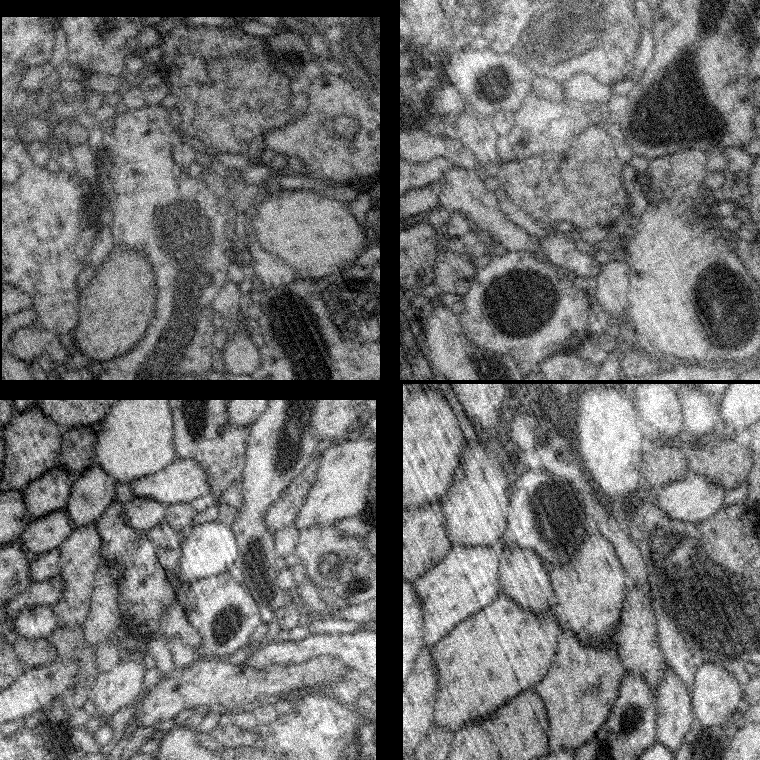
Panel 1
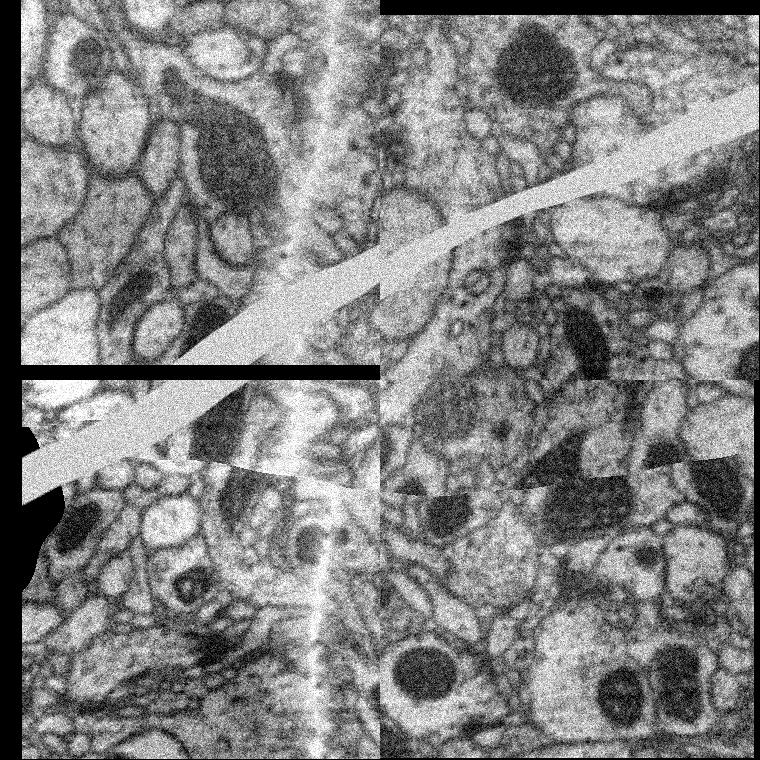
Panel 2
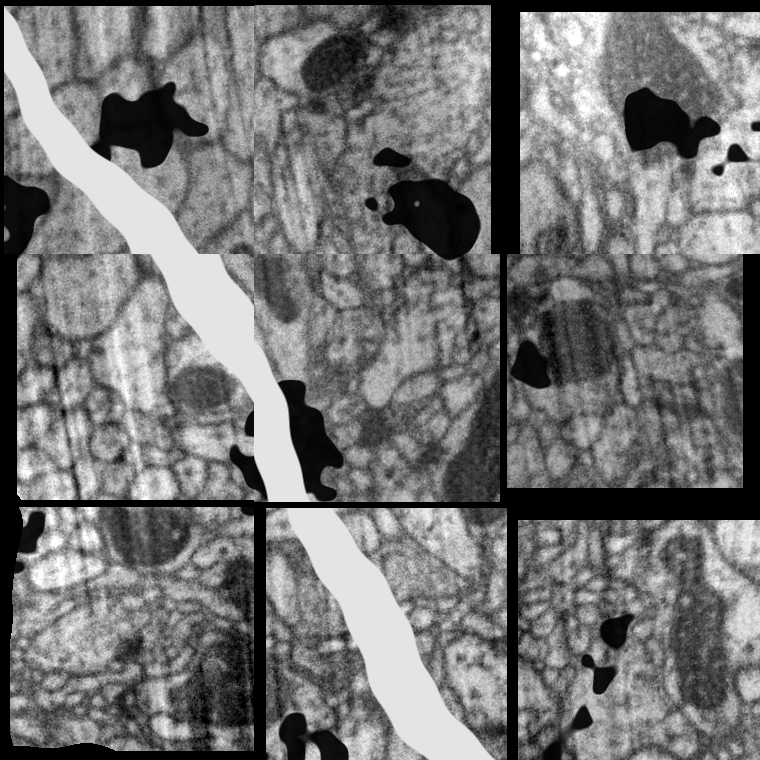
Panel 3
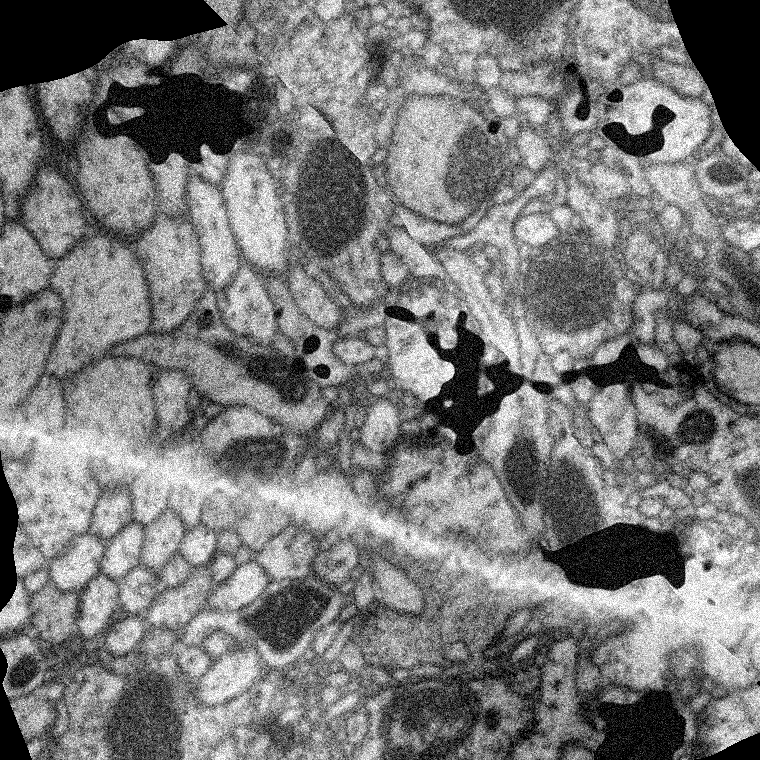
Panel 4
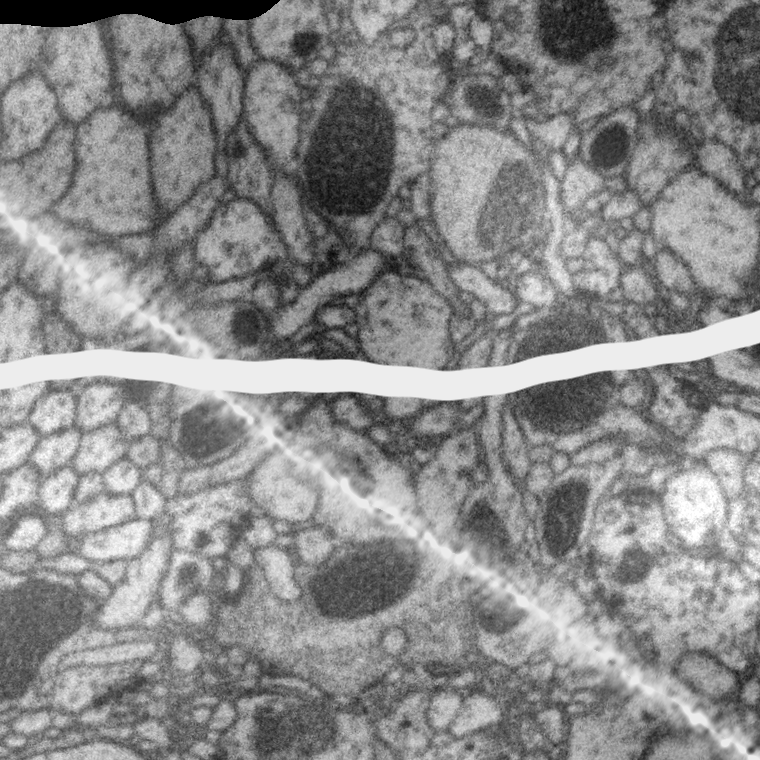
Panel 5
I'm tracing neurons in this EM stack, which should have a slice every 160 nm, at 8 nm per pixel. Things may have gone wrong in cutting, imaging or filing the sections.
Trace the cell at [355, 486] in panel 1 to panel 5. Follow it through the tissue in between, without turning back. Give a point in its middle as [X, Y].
[404, 324]

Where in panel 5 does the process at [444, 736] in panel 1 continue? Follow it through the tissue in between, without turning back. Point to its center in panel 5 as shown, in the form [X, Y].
[41, 271]

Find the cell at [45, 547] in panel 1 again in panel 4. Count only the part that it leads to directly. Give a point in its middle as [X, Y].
[122, 555]

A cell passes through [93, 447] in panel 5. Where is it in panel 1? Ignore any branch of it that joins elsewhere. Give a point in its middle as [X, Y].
[81, 554]

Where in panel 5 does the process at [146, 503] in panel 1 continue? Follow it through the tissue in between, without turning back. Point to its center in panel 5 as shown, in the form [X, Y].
[123, 477]

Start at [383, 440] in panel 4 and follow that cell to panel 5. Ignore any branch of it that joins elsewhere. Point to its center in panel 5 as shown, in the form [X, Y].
[351, 411]

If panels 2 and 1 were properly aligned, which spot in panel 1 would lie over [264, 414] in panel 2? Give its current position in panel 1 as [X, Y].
[329, 429]

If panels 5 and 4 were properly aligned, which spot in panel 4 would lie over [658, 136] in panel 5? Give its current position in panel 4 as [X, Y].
[595, 56]

